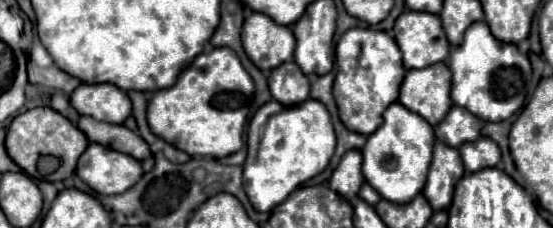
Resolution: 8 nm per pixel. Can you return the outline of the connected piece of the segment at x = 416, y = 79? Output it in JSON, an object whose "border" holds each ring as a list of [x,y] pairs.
{"border":[[[445,63],[409,69],[401,85],[399,103],[435,127],[443,121],[443,115],[447,115],[453,105],[449,91],[451,71]]]}

